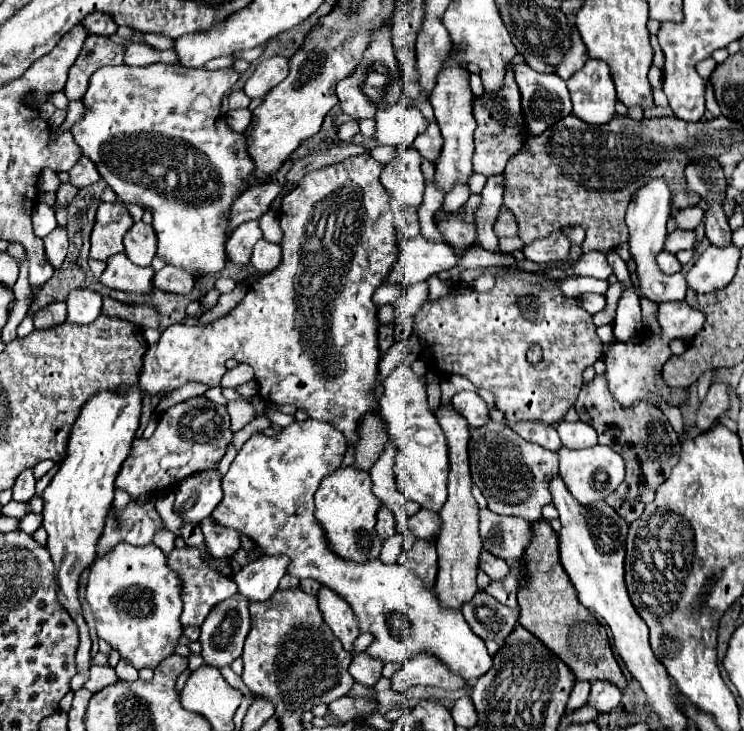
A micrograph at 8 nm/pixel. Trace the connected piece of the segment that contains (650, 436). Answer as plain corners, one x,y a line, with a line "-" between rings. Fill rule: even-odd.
595,375
593,381
583,383
575,409
581,421
593,425
593,429
599,435
599,443
615,449
625,459
625,467
627,467
625,481
605,501
627,523
639,519
643,507
653,501
655,489
663,483
663,479
671,475
671,469
677,463
679,457
677,433
673,431
667,417
655,405
639,401
633,403
631,407
623,407
621,403
617,403
611,391
607,389
605,375

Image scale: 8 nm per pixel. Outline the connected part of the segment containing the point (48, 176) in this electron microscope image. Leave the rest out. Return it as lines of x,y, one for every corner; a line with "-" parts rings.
45,169
40,176
38,187
40,192
52,191
56,192
61,182
58,178
58,174
50,169

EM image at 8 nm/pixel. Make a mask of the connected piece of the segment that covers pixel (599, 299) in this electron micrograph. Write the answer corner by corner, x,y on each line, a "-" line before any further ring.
585,293
581,297
577,297
577,305
581,309
585,309
587,313
595,315
599,311
605,309
605,295
597,295
597,293

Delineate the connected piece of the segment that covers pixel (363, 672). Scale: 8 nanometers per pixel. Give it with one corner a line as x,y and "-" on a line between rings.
365,653
355,655
353,663
349,665
351,677
363,687
373,687
381,677
381,669
383,669
381,661
371,661

